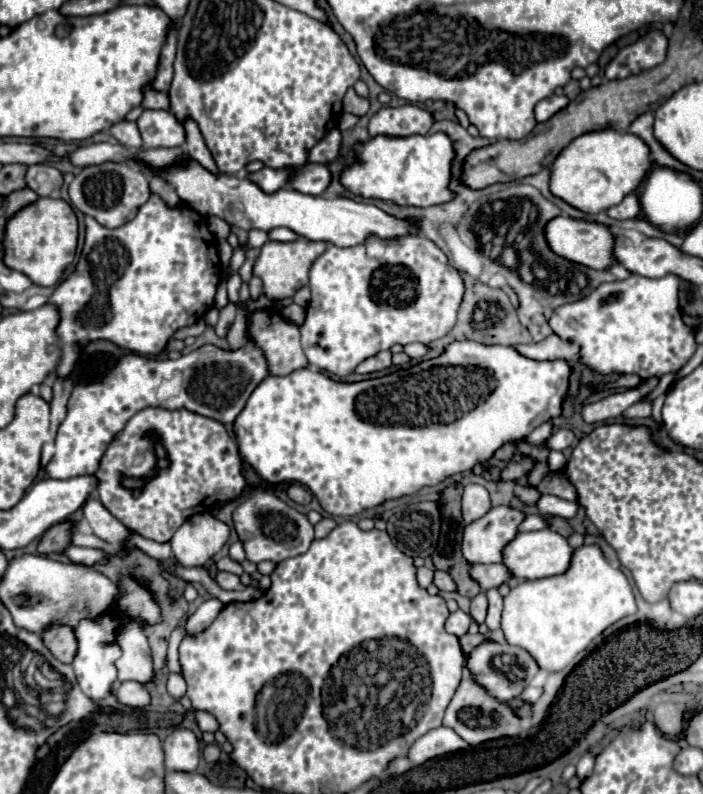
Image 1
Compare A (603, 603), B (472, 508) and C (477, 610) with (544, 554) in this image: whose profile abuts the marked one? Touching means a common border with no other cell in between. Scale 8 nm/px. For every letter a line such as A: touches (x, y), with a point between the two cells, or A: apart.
A: touches (561, 572)
B: apart
C: apart

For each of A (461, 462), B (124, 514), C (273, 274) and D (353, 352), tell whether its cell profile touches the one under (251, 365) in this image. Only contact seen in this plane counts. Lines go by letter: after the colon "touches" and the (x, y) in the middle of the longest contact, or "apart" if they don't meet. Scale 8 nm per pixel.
A: touches (247, 399)
B: touches (161, 407)
C: apart
D: apart

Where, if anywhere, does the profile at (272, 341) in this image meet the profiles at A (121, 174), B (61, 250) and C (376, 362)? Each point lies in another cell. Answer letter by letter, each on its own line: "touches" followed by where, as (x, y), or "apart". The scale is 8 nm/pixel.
A: apart
B: apart
C: apart

